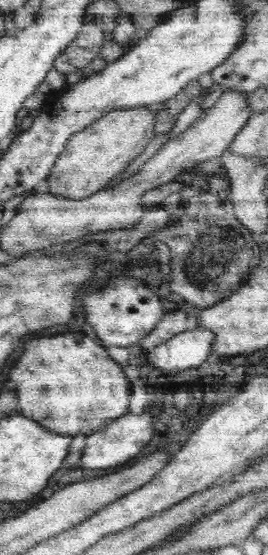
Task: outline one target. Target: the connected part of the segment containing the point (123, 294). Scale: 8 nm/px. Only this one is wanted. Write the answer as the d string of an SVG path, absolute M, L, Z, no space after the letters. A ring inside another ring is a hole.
M113 277L114 281L104 289L92 289L84 299L84 309L88 315L88 323L94 333L112 347L129 347L132 343L139 344L166 315L160 298L148 288L147 283L141 284L134 277Z

